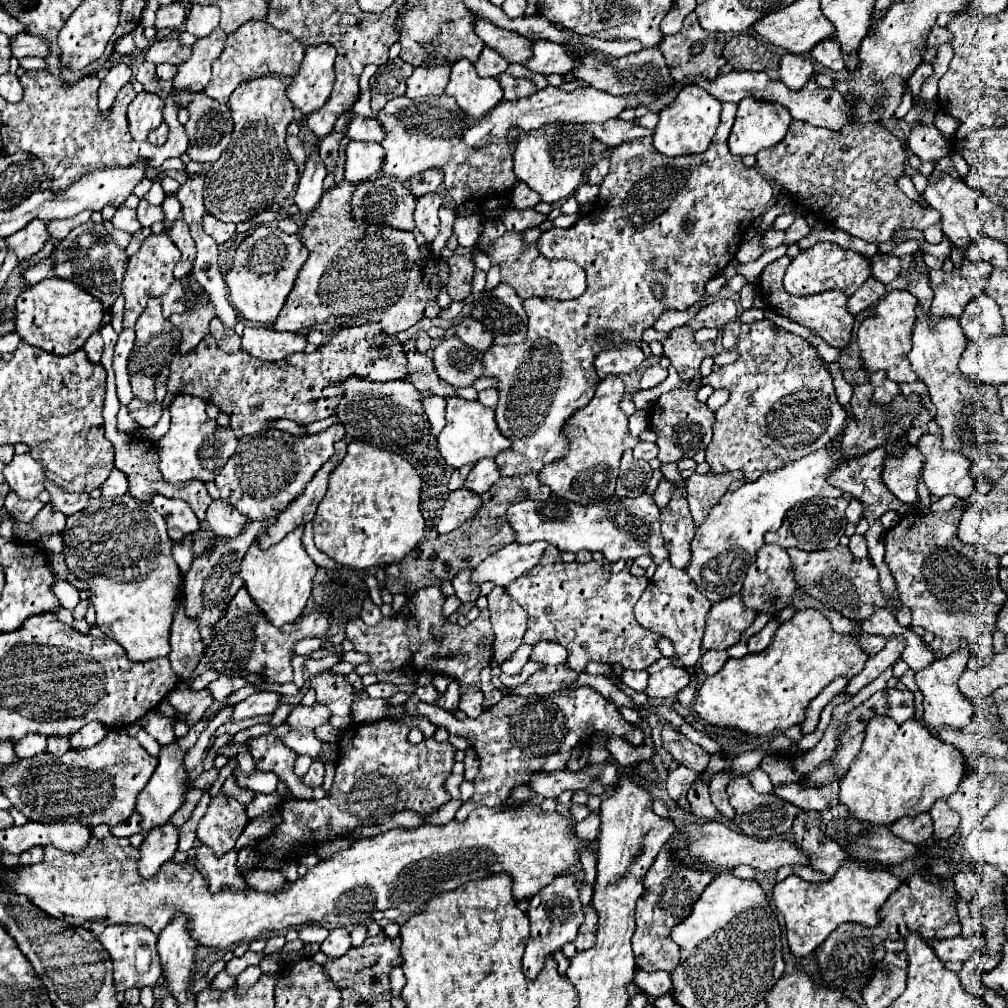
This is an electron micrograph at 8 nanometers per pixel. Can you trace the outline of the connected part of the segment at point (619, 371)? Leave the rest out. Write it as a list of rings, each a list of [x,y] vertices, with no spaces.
[[[634,346],[634,348],[626,348],[626,350],[606,350],[606,352],[600,352],[594,360],[596,364],[596,372],[602,378],[606,378],[608,374],[614,374],[614,376],[622,376],[622,374],[628,374],[632,372],[634,368],[638,368],[644,360],[644,354],[640,350],[640,346]]]

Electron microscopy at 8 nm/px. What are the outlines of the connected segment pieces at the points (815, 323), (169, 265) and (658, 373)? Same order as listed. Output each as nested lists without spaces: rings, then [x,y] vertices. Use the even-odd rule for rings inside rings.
[[[782,256],[774,262],[770,262],[756,286],[762,294],[762,300],[766,304],[766,310],[772,310],[780,316],[786,316],[806,328],[812,328],[820,338],[824,338],[832,348],[844,348],[848,346],[850,342],[850,336],[852,336],[852,324],[854,324],[854,316],[846,310],[846,294],[840,292],[840,290],[830,290],[830,292],[824,292],[824,294],[816,294],[816,296],[790,296],[786,290],[782,290],[782,270],[786,270],[786,266],[789,266],[790,258],[788,256]]]
[[[166,232],[160,234],[150,234],[140,250],[130,256],[128,260],[128,270],[124,274],[122,280],[122,296],[126,298],[126,306],[124,306],[124,328],[134,328],[136,318],[142,314],[142,308],[146,306],[150,296],[156,296],[162,300],[162,312],[164,318],[170,318],[170,314],[178,312],[184,314],[188,310],[188,298],[186,298],[186,290],[180,284],[180,280],[176,280],[172,276],[172,270],[176,266],[176,262],[180,260],[180,250],[174,246],[174,242],[168,238]]]
[[[650,366],[650,368],[642,374],[642,388],[652,388],[652,386],[660,384],[666,376],[668,376],[668,370],[664,370],[664,368],[660,368],[660,366]]]

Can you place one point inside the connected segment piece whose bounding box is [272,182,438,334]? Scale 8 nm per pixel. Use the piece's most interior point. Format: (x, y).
(355, 273)

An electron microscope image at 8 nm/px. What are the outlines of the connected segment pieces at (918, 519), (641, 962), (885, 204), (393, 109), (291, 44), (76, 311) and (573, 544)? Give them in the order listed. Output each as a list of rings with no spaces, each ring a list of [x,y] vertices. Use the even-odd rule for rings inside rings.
[[[954,506],[948,512],[930,512],[926,516],[912,512],[904,516],[885,532],[884,560],[896,580],[902,604],[912,612],[910,626],[922,626],[942,638],[940,652],[944,656],[952,654],[958,648],[958,640],[964,638],[976,658],[990,662],[996,614],[1006,602],[998,580],[1000,558],[956,538],[962,512],[964,508]]]
[[[666,844],[664,850],[658,854],[654,872],[648,872],[644,876],[644,890],[650,894],[642,894],[640,898],[640,920],[636,920],[636,934],[634,934],[634,956],[636,956],[636,966],[646,972],[654,970],[672,970],[676,968],[680,960],[680,950],[678,946],[668,938],[672,926],[676,926],[680,920],[684,920],[692,904],[700,898],[704,888],[710,884],[710,880],[718,874],[718,870],[690,870],[686,866],[680,866],[670,858],[670,846]],[[666,884],[666,886],[664,886]],[[664,890],[664,894],[660,894]]]
[[[793,120],[784,140],[774,148],[760,150],[760,154],[756,154],[756,160],[764,178],[770,178],[770,182],[774,182],[786,194],[790,194],[788,198],[796,208],[800,208],[808,216],[824,216],[826,224],[872,244],[884,244],[900,230],[914,228],[922,232],[940,220],[940,214],[934,208],[926,208],[912,202],[898,188],[896,182],[904,176],[906,170],[906,154],[902,142],[880,122],[868,122],[864,126],[850,124],[844,126],[844,130],[840,132],[832,132],[826,128],[816,128],[800,120]]]
[[[676,84],[670,94],[662,94],[660,98],[652,94],[618,98],[600,92],[596,88],[576,88],[572,92],[562,92],[554,86],[548,86],[522,100],[514,100],[514,102],[502,100],[480,120],[466,116],[456,106],[454,98],[444,94],[430,96],[424,100],[398,96],[392,98],[376,116],[376,120],[384,126],[386,132],[384,142],[380,142],[386,150],[382,172],[402,182],[416,176],[418,172],[436,166],[444,172],[444,186],[458,206],[472,200],[484,202],[492,196],[506,196],[518,184],[518,178],[512,172],[512,154],[516,142],[510,144],[508,140],[510,128],[518,128],[520,132],[526,132],[556,122],[570,122],[570,124],[606,122],[610,118],[616,118],[624,108],[628,106],[636,108],[638,104],[646,104],[652,112],[658,112],[676,98],[680,88],[682,84]]]
[[[252,20],[246,26],[240,26],[240,30],[228,34],[224,52],[212,64],[212,78],[204,88],[204,92],[222,104],[228,104],[228,96],[240,82],[270,72],[294,76],[302,58],[304,58],[304,46],[298,40],[294,40],[290,34],[278,32],[266,20]]]
[[[64,278],[42,280],[16,298],[16,334],[26,344],[38,346],[56,356],[66,356],[82,348],[88,336],[100,328],[102,316],[102,302]]]
[[[644,492],[636,498],[618,498],[612,496],[600,504],[580,506],[576,502],[568,502],[560,496],[550,496],[544,502],[538,500],[522,500],[508,508],[506,512],[510,526],[516,530],[516,542],[528,544],[534,540],[546,540],[562,552],[580,552],[580,550],[598,550],[604,554],[608,562],[616,562],[618,558],[638,558],[642,554],[650,556],[656,564],[668,558],[668,550],[664,546],[664,538],[660,532],[660,514],[654,498]]]

